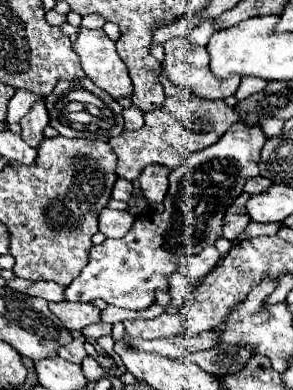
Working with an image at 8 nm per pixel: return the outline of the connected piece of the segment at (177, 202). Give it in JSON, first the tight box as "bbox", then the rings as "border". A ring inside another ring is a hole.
{"bbox":[66,122,266,310],"border":[[[242,122],[232,124],[228,132],[210,148],[198,150],[190,154],[178,168],[170,172],[170,188],[164,198],[164,212],[146,212],[136,216],[132,228],[126,232],[126,236],[118,240],[104,240],[100,246],[90,248],[90,260],[86,268],[82,268],[80,276],[66,288],[66,300],[72,302],[90,302],[92,298],[102,298],[106,304],[128,308],[128,310],[146,310],[156,302],[158,290],[168,290],[168,278],[176,272],[178,260],[182,256],[190,256],[196,252],[202,252],[202,248],[212,246],[222,236],[222,220],[226,214],[226,208],[232,204],[234,198],[242,194],[242,188],[248,178],[260,176],[258,168],[258,156],[262,150],[262,144],[266,142],[266,136],[260,126],[246,128]],[[194,174],[202,174],[200,180],[194,180]],[[212,204],[214,212],[206,212]]]}

